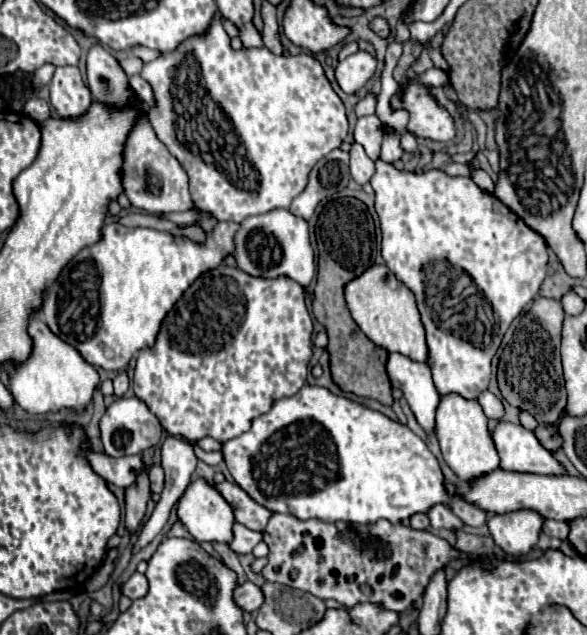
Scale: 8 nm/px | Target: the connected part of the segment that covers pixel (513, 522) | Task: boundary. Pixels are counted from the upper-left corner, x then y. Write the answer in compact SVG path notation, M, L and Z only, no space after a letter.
M516 511L504 515L492 515L488 529L494 543L512 557L524 557L538 543L540 527L544 519L532 511Z

